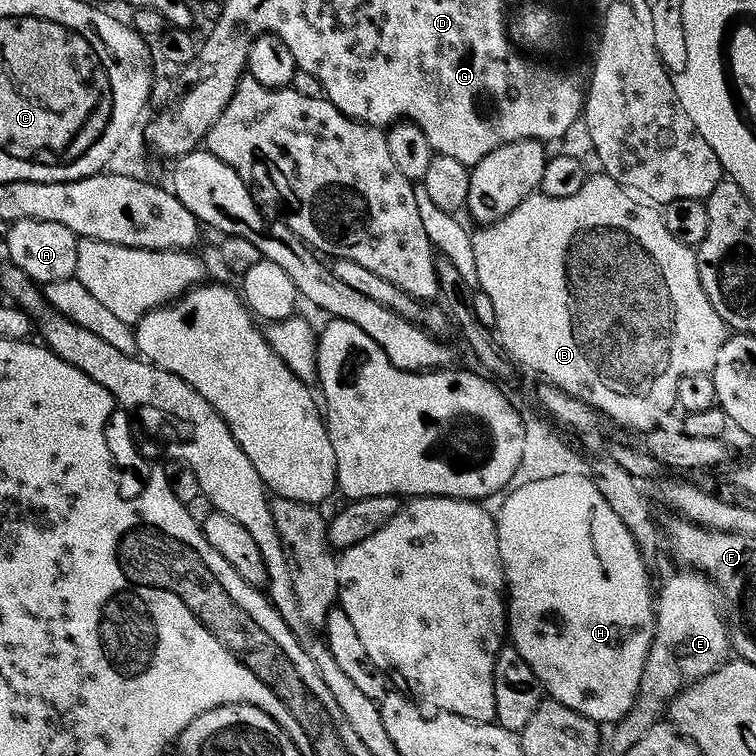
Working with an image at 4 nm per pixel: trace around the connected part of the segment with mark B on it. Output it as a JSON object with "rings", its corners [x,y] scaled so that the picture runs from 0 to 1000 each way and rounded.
{"rings":[[[779,231],[770,251],[765,251],[765,257],[754,257],[754,262],[728,262],[718,257],[696,261],[680,279],[663,291],[631,300],[624,307],[624,324],[627,352],[632,352],[632,381],[648,392],[649,403],[653,405],[653,439],[659,446],[660,459],[689,488],[700,487],[701,491],[710,492],[730,512],[742,513],[749,521],[775,532],[795,552],[806,550],[812,560],[821,561],[825,566],[837,566],[843,574],[869,565],[877,557],[873,554],[888,540],[896,538],[894,517],[903,497],[919,492],[940,493],[950,474],[950,463],[955,463],[966,443],[963,430],[955,426],[955,421],[950,421],[950,410],[939,405],[939,394],[934,394],[934,384],[929,384],[929,373],[923,373],[919,332],[881,304],[872,274],[837,262],[806,233]]]}

